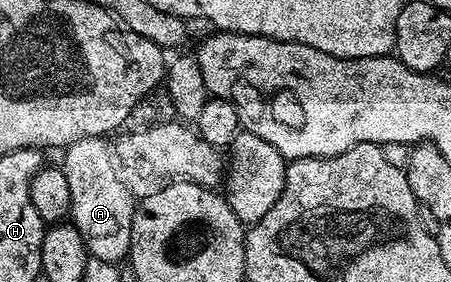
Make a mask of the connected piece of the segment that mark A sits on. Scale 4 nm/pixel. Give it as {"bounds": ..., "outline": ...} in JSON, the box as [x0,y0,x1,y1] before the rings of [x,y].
{"bounds":[61,136,136,263],"outline":[[[97,136],[81,138],[64,150],[61,168],[70,186],[70,218],[84,239],[90,256],[102,263],[122,262],[129,254],[131,223],[134,221],[136,198],[120,176],[114,148]]]}

